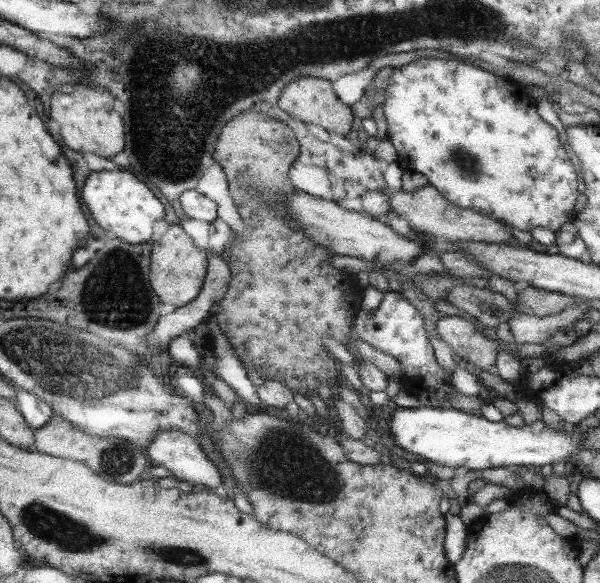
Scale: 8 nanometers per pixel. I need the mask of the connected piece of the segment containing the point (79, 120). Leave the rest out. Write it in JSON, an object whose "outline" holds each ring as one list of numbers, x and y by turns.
{"outline":[[73,84,71,94,55,92,51,98,51,118,59,122,61,136,71,150,93,152,101,158,111,158,119,154,125,146,123,118,121,112,113,110,115,96,107,90,91,88,87,84]]}

